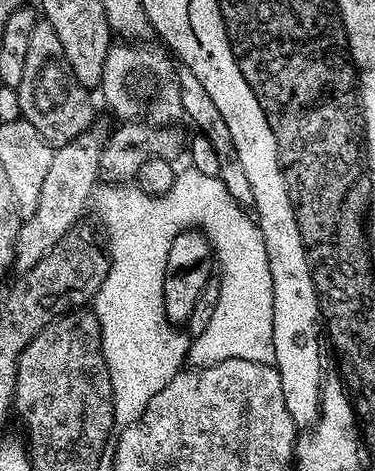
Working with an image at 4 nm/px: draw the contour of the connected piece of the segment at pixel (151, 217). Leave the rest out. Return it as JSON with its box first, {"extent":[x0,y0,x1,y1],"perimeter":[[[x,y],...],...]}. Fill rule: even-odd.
{"extent":[91,166,269,429],"perimeter":[[[189,166],[186,172],[178,171],[174,175],[171,190],[167,190],[161,196],[147,194],[136,186],[102,183],[95,192],[95,208],[96,204],[97,216],[109,235],[109,269],[103,286],[92,298],[91,310],[97,315],[101,331],[101,353],[105,359],[107,374],[111,378],[113,422],[118,429],[123,429],[141,417],[143,410],[147,410],[147,402],[151,402],[151,398],[155,398],[155,394],[159,394],[159,390],[163,390],[163,386],[171,382],[171,378],[177,375],[187,360],[186,337],[181,337],[175,333],[178,331],[171,330],[163,310],[163,278],[167,270],[167,254],[171,250],[171,242],[175,242],[179,233],[198,228],[204,232],[213,248],[216,271],[217,268],[221,271],[220,279],[225,282],[249,280],[249,290],[243,296],[235,296],[235,300],[238,305],[245,307],[243,319],[247,322],[247,334],[261,344],[265,343],[265,332],[259,332],[265,330],[261,328],[261,320],[265,316],[265,286],[260,278],[265,274],[269,259],[265,239],[256,219],[250,213],[248,216],[245,213],[248,211],[238,204],[235,198],[231,198],[231,194],[227,194],[227,186],[223,186],[219,177],[212,171],[202,170],[197,166]]]}

